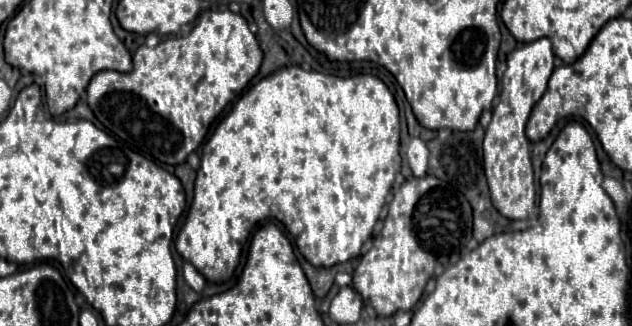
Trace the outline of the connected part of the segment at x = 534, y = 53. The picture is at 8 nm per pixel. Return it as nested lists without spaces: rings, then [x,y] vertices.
[[[541,37],[525,43],[507,55],[507,69],[501,79],[501,97],[493,107],[493,119],[485,129],[483,139],[483,169],[489,183],[491,201],[507,219],[527,219],[535,211],[535,183],[531,167],[531,141],[525,135],[525,123],[533,103],[545,93],[545,83],[555,67],[555,55],[551,41]]]

